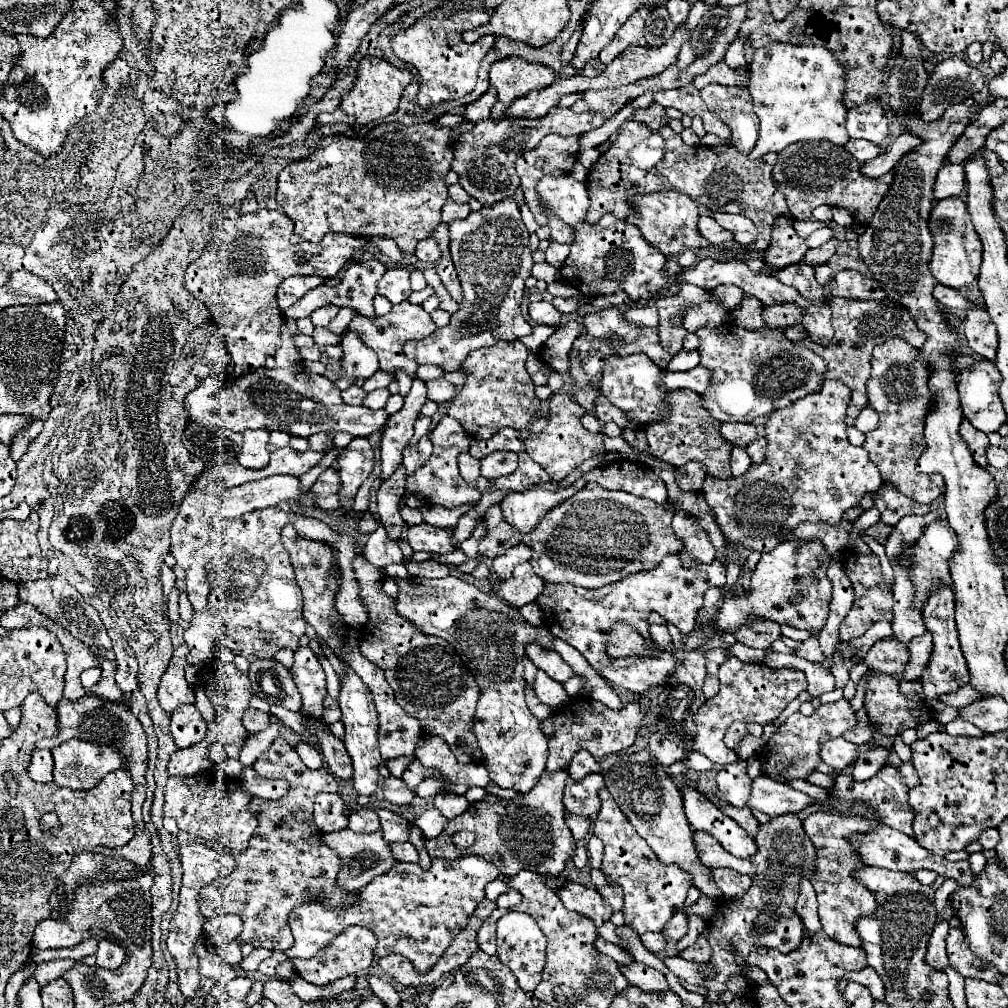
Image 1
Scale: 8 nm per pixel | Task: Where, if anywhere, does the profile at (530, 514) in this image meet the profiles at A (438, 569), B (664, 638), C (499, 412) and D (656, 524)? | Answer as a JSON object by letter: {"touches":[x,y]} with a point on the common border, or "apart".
{"A":"apart","B":"apart","C":"apart","D":{"touches":[540,519]}}

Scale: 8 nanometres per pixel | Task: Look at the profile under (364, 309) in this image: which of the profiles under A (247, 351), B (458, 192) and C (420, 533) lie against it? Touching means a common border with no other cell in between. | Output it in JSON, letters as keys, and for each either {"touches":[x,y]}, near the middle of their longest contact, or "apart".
{"A":{"touches":[345,266]},"B":"apart","C":"apart"}

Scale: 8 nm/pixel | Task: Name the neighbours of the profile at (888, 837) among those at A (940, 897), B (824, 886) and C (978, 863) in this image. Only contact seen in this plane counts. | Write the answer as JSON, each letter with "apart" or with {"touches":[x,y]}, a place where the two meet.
{"A":{"touches":[954,879]},"B":{"touches":[851,844]},"C":{"touches":[970,867]}}

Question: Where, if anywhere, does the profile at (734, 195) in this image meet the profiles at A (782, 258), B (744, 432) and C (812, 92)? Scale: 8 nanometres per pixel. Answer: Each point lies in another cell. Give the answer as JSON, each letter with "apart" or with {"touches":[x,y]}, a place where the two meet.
{"A":{"touches":[773,226]},"B":"apart","C":{"touches":[761,156]}}

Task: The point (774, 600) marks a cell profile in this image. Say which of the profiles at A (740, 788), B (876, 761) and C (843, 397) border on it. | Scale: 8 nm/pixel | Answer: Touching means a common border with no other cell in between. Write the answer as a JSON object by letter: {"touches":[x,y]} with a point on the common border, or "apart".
{"A":"apart","B":"apart","C":{"touches":[773,548]}}

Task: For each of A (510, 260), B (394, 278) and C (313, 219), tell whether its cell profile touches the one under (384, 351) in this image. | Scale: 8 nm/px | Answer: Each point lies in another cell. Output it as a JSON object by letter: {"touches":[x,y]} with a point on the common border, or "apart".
{"A":{"touches":[412,339]},"B":{"touches":[401,301]},"C":"apart"}

